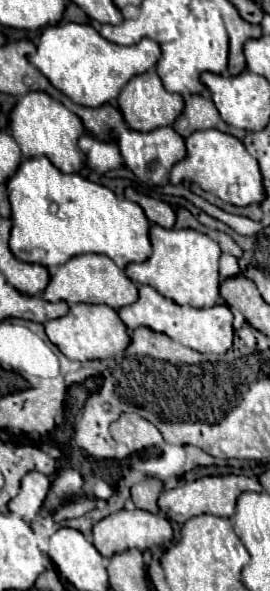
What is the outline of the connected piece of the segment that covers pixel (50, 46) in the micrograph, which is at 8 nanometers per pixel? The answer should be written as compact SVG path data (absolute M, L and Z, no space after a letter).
M65 22L45 28L37 54L33 54L29 60L47 76L47 80L57 90L67 94L73 102L97 108L117 98L121 88L135 74L151 70L159 58L161 58L161 48L151 38L143 38L133 46L119 46L101 38L101 34L93 26Z

